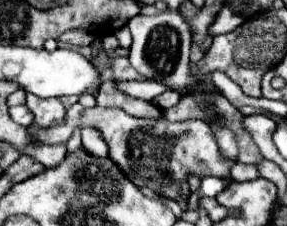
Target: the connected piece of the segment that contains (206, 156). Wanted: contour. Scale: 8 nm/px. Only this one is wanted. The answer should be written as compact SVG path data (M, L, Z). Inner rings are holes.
M73 105L63 123L51 125L47 129L43 127L29 127L31 137L39 143L67 143L73 129L83 129L83 127L95 127L101 131L103 139L107 141L109 147L109 157L111 161L117 163L119 169L123 169L123 175L131 179L139 189L149 187L153 189L159 197L165 199L175 199L179 201L179 179L187 179L191 175L197 175L199 179L203 177L219 177L219 179L231 179L231 167L225 157L221 157L215 137L205 121L165 121L165 119L137 119L127 115L121 109L85 109L81 105Z

